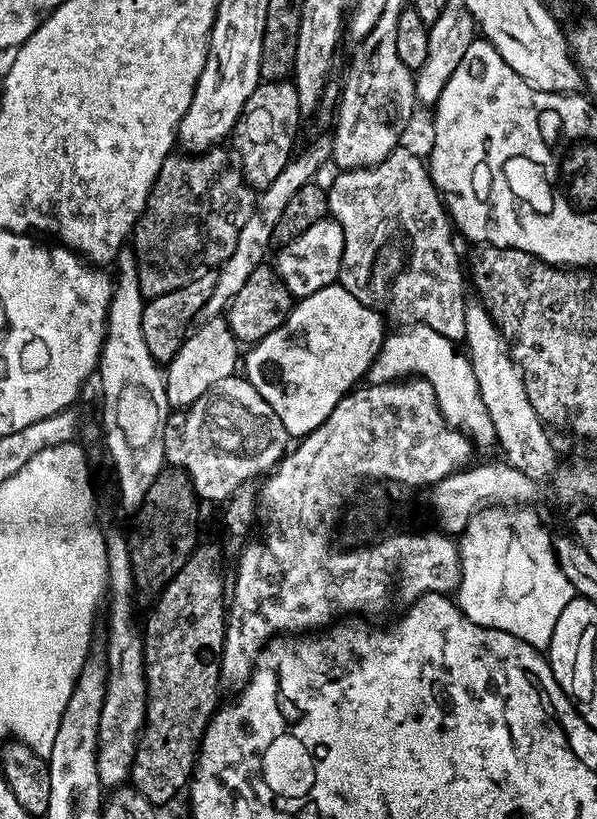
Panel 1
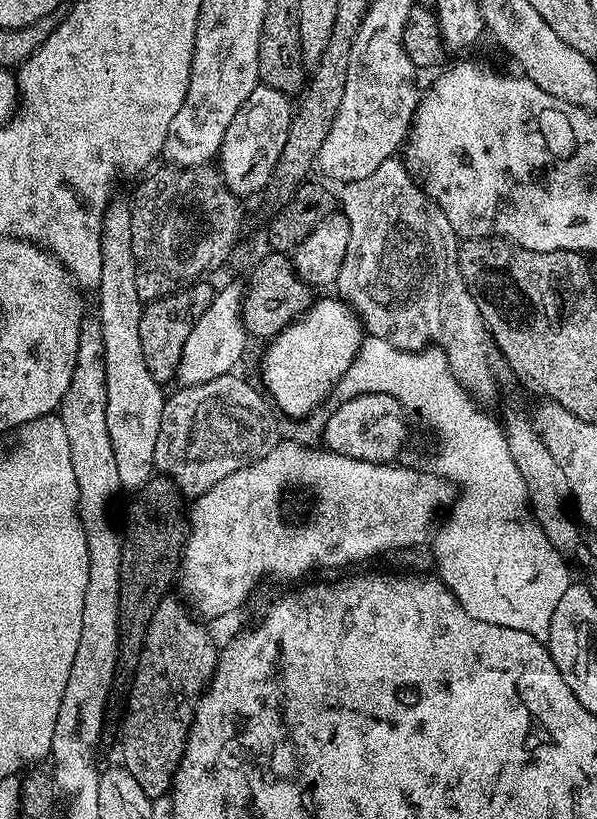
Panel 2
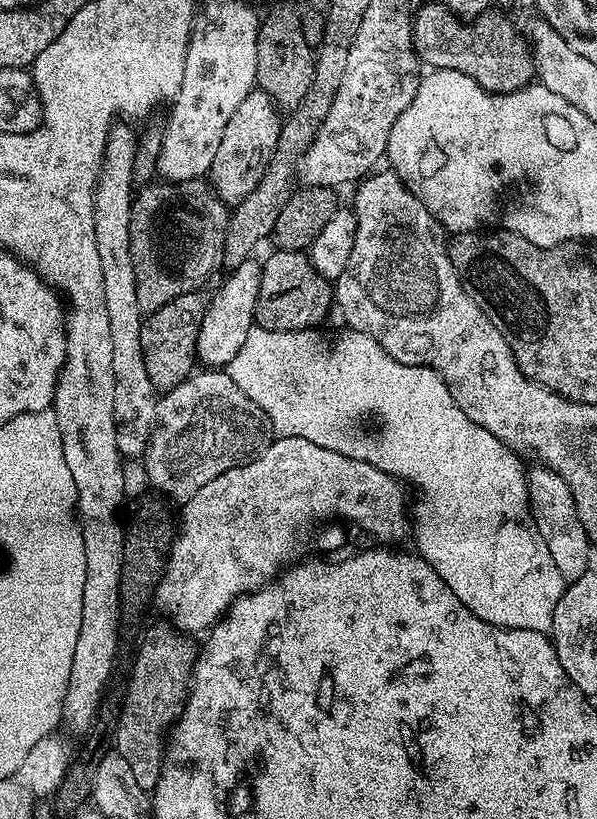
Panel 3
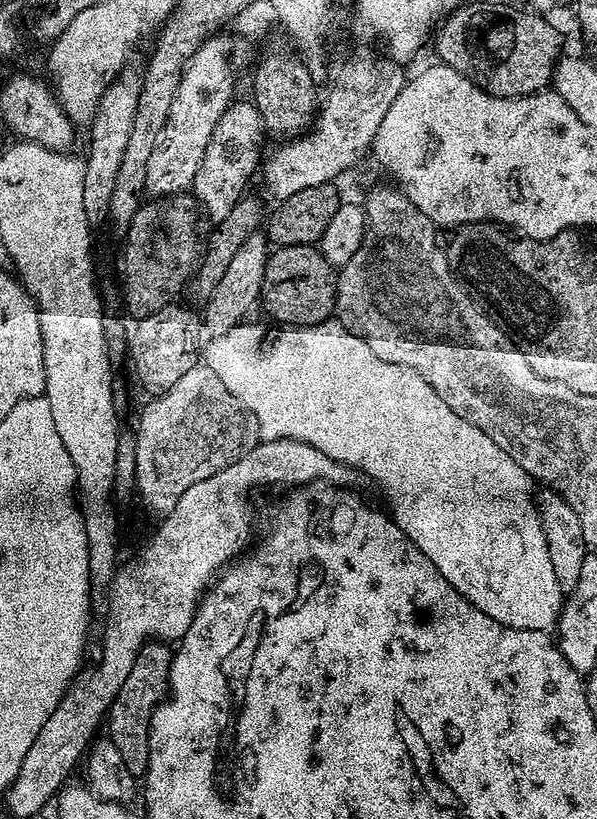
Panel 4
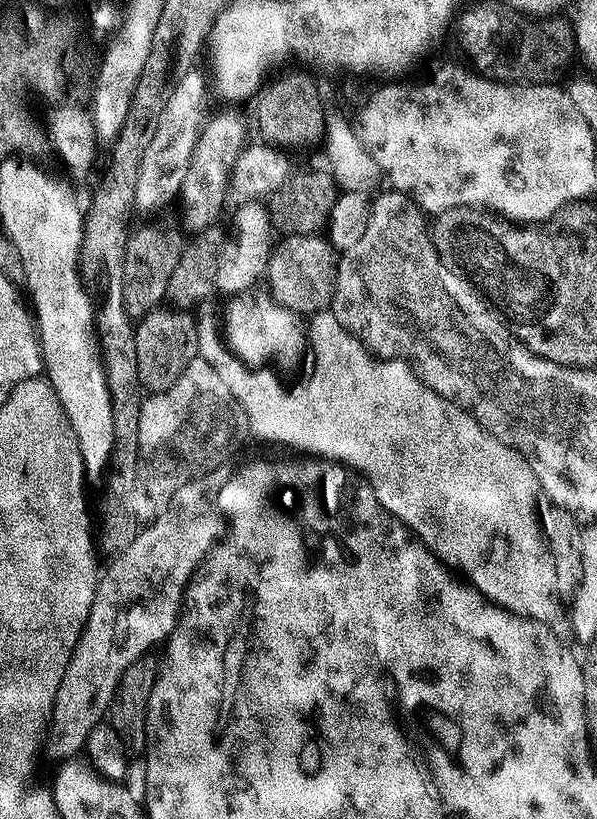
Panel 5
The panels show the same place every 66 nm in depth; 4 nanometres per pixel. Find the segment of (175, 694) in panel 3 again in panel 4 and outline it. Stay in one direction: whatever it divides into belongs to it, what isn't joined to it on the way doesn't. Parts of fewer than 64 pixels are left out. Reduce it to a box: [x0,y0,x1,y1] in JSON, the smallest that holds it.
[106,642,173,778]

